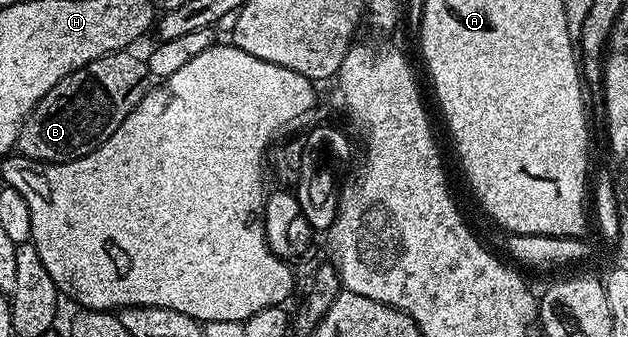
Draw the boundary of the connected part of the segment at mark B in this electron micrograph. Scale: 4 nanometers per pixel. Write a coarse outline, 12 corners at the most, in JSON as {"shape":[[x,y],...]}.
{"shape":[[106,54],[53,84],[18,153],[68,162],[105,144],[153,85]]}

